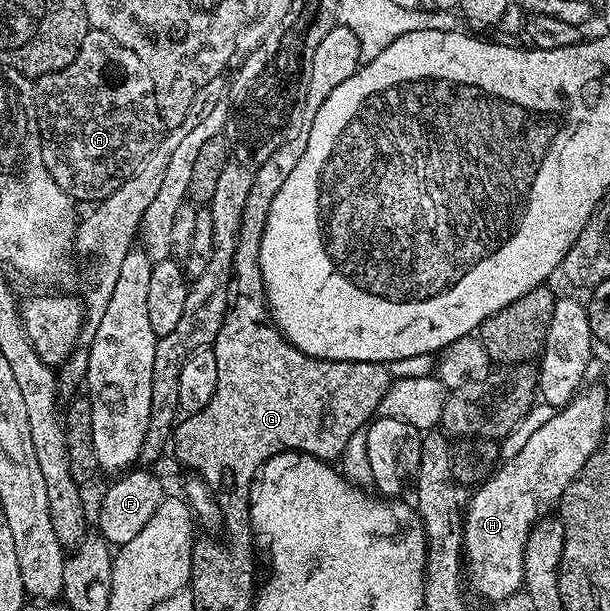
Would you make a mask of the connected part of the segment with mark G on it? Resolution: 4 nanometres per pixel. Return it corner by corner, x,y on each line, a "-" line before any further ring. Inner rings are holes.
292,132
285,144
261,164
257,180
249,188
245,212
241,212
241,232
237,232
237,252
233,252
227,311
221,332
217,332
213,343
217,356
217,392
213,392
213,400
201,412
186,415
173,430
173,450
175,446
180,464
188,466
212,488
218,488
223,478
239,478
239,486
252,486
253,476
258,475
259,469
283,450
306,452
324,460
342,459
349,436
360,433
376,417
381,396
385,396
393,381
382,362
334,362
309,356
291,345
271,321
259,263
261,236
265,232
265,220
269,220
269,208
273,208
273,196
289,180
289,172
297,168
306,143
306,133

